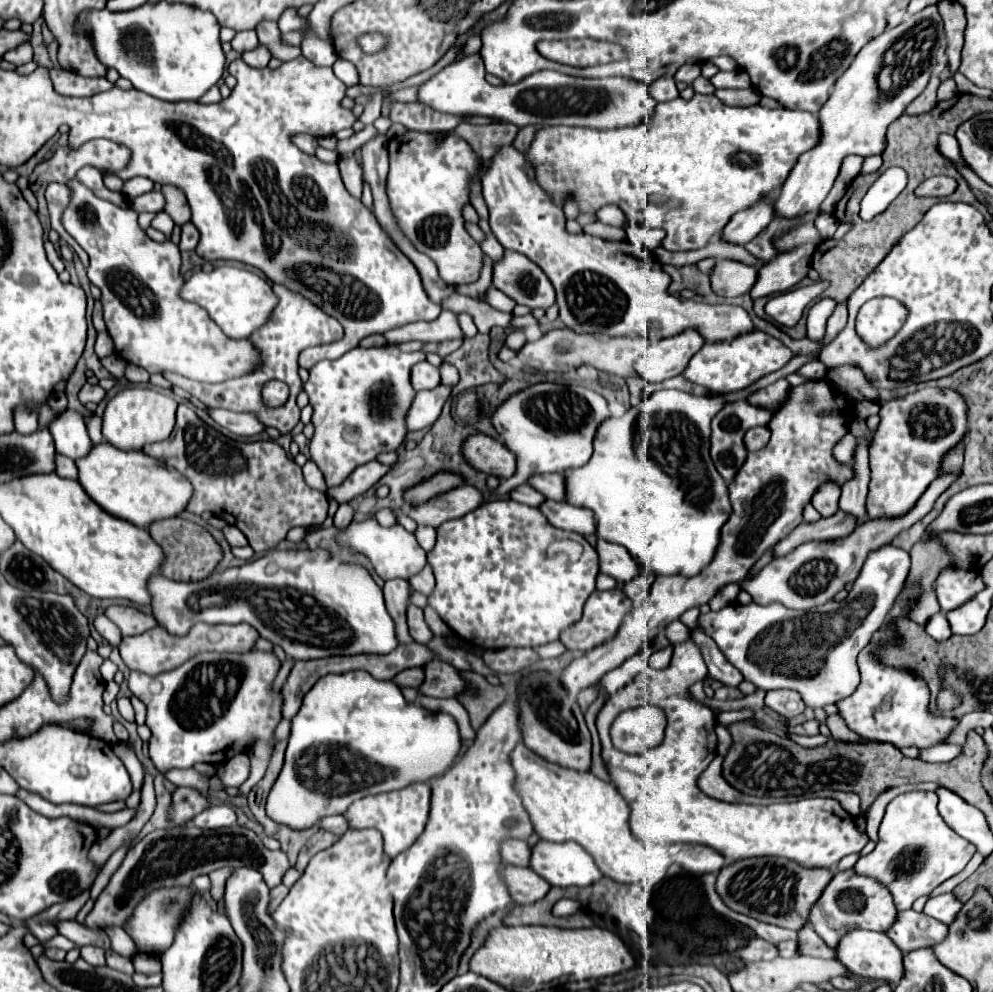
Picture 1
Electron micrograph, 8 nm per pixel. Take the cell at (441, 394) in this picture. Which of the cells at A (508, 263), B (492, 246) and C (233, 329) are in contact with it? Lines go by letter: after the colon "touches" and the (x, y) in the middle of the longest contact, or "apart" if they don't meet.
A: apart
B: apart
C: apart

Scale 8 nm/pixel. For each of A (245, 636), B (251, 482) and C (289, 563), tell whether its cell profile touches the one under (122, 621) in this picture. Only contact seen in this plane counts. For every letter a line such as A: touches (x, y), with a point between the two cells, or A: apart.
A: touches (140, 633)
B: apart
C: touches (154, 617)

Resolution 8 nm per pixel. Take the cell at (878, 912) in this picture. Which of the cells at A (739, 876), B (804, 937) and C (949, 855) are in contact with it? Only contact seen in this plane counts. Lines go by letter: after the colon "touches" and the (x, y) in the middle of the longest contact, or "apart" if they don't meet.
A: touches (819, 896)
B: touches (820, 937)
C: touches (879, 883)

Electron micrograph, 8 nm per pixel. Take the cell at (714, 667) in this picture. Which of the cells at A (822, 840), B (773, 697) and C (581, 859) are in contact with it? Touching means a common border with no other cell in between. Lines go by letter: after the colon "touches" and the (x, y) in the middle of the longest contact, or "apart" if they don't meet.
A: touches (701, 655)
B: apart
C: apart

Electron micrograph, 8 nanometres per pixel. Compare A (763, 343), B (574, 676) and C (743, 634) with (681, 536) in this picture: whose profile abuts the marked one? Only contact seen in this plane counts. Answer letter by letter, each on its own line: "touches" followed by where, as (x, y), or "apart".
A: touches (757, 380)
B: touches (717, 546)
C: apart

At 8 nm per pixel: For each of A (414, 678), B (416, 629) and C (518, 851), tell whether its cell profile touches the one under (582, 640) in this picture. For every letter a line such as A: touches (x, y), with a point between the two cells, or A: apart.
A: apart
B: apart
C: apart

